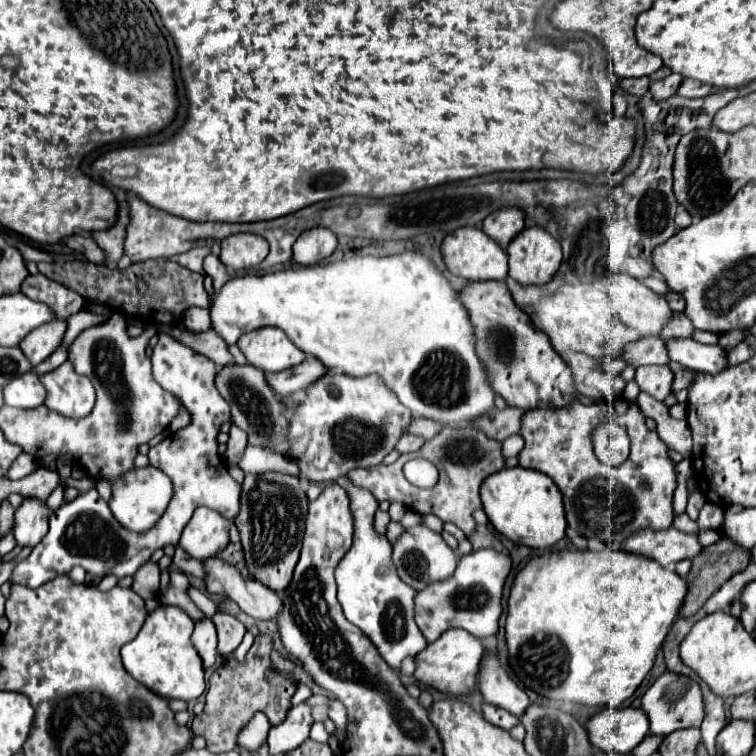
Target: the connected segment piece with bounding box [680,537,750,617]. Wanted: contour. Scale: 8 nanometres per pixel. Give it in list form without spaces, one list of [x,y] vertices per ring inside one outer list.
[[[722,537],[718,543],[706,547],[696,559],[692,559],[692,571],[688,575],[688,595],[684,599],[684,607],[682,607],[682,615],[694,615],[708,599],[714,591],[718,591],[732,575],[744,571],[744,567],[750,563],[750,549],[740,547],[738,543],[734,543],[730,537]]]

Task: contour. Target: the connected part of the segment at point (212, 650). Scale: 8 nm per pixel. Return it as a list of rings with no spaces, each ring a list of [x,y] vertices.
[[[204,617],[204,619],[198,619],[194,623],[194,633],[192,633],[192,645],[196,647],[196,651],[200,653],[202,661],[204,661],[204,667],[212,667],[218,659],[218,651],[216,651],[216,627],[212,623],[210,617]]]

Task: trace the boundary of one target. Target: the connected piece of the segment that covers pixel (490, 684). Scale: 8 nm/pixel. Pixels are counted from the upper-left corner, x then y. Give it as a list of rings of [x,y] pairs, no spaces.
[[[484,649],[478,673],[478,687],[486,703],[502,707],[516,717],[522,717],[530,705],[528,695],[508,677],[506,669],[498,661],[496,649]]]

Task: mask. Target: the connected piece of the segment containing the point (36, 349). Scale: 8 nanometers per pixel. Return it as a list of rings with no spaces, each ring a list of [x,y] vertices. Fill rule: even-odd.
[[[62,319],[48,321],[48,323],[36,327],[36,331],[32,331],[20,343],[20,349],[30,359],[32,367],[36,367],[40,361],[50,357],[58,349],[58,345],[64,339],[64,333],[66,333],[66,321],[62,321]]]

